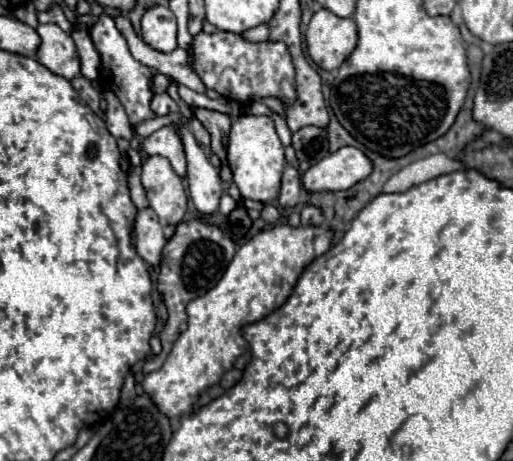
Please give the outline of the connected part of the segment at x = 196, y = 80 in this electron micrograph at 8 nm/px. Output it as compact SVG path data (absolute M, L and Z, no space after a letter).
M117 16L115 18L119 30L125 34L127 42L129 42L129 48L131 48L131 54L135 60L139 60L141 64L173 78L175 82L179 84L185 84L189 86L191 90L195 92L201 92L205 94L205 84L203 80L197 76L195 68L191 66L191 56L187 50L183 48L175 48L173 52L165 54L165 52L159 52L159 50L153 50L149 44L145 44L133 30L131 22L125 18L125 16Z

